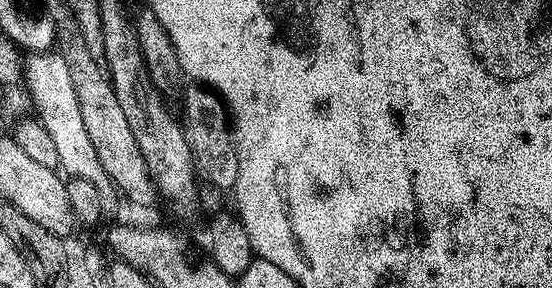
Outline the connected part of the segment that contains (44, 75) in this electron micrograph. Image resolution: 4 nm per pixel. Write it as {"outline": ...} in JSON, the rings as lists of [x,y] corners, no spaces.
{"outline":[[[32,52],[23,59],[22,71],[31,109],[36,109],[35,117],[46,128],[46,132],[50,132],[56,145],[59,169],[68,178],[87,180],[102,199],[104,218],[110,220],[115,216],[120,202],[122,203],[122,195],[102,168],[102,160],[98,160],[94,144],[90,144],[90,136],[86,132],[86,124],[82,124],[82,112],[78,96],[74,96],[74,83],[70,80],[70,68],[66,68],[66,60],[59,52]]]}

